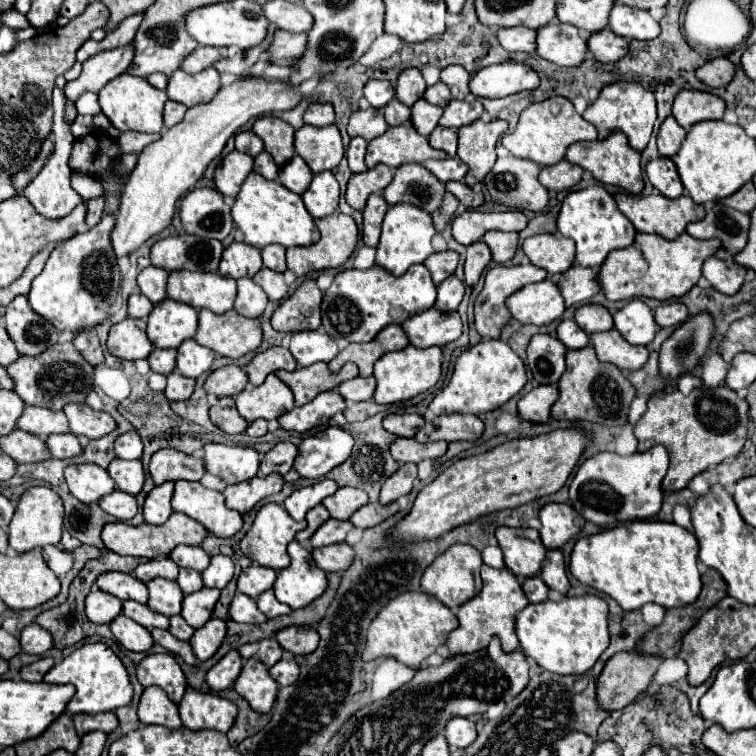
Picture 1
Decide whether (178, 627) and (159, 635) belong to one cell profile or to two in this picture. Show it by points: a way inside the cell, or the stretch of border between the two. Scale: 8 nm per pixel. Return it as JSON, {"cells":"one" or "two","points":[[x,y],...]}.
{"cells":"two","points":[[169,630],[170,633],[174,635],[174,637],[177,637],[182,641],[190,642]]}

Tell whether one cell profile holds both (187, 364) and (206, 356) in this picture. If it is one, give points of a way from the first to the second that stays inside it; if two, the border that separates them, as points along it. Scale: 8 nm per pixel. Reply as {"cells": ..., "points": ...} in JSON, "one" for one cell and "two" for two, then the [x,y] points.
{"cells":"one","points":[[192,368]]}

